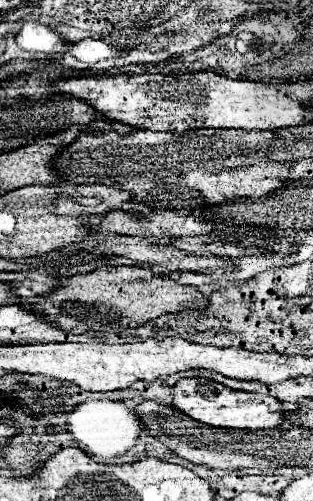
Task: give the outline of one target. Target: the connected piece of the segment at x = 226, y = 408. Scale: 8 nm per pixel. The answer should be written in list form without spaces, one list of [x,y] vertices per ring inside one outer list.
[[[181,378],[173,386],[173,406],[201,424],[219,426],[219,428],[241,428],[241,430],[275,428],[283,424],[283,414],[291,408],[289,404],[283,404],[271,396],[259,392],[231,390],[207,378]]]

